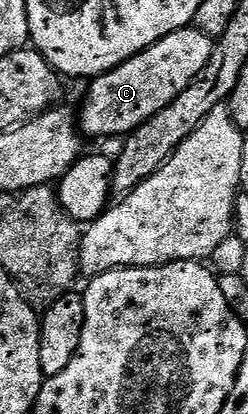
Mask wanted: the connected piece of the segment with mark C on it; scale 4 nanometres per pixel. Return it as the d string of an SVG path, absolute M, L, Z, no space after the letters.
M192 26L180 28L167 34L167 38L155 42L147 50L135 54L127 62L115 66L115 70L104 72L102 76L92 77L88 81L89 89L85 92L85 101L81 104L81 112L79 111L80 131L86 137L118 136L118 138L124 138L128 136L143 122L147 122L147 118L159 114L159 110L163 110L168 104L175 102L175 98L179 98L179 94L183 94L183 90L187 90L187 86L191 86L191 82L199 79L207 62L211 62L214 47L214 37L203 34L198 28Z

